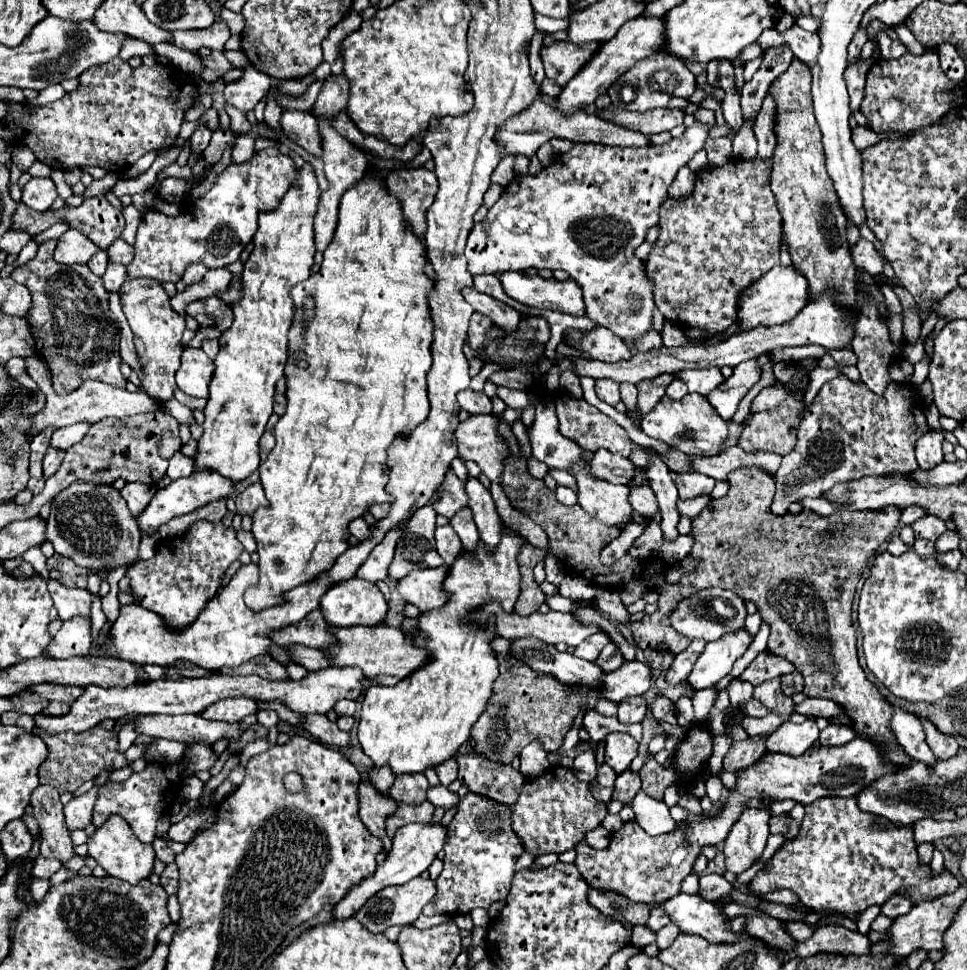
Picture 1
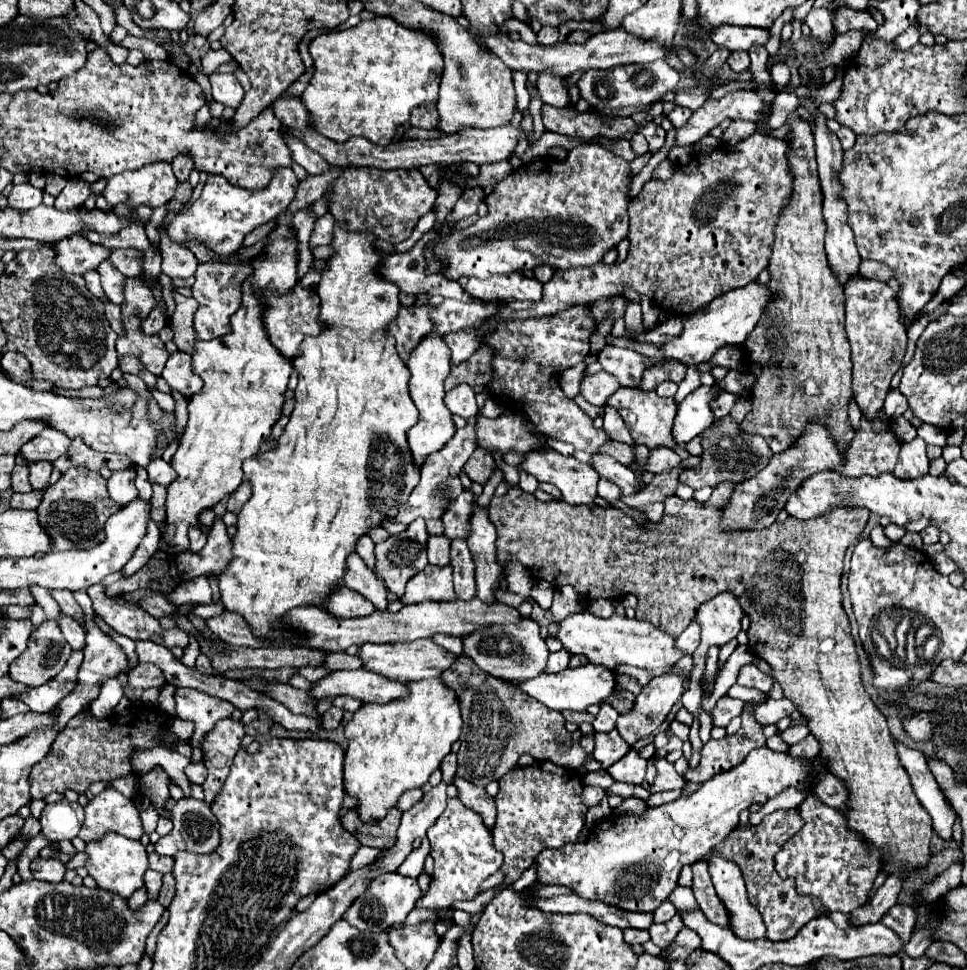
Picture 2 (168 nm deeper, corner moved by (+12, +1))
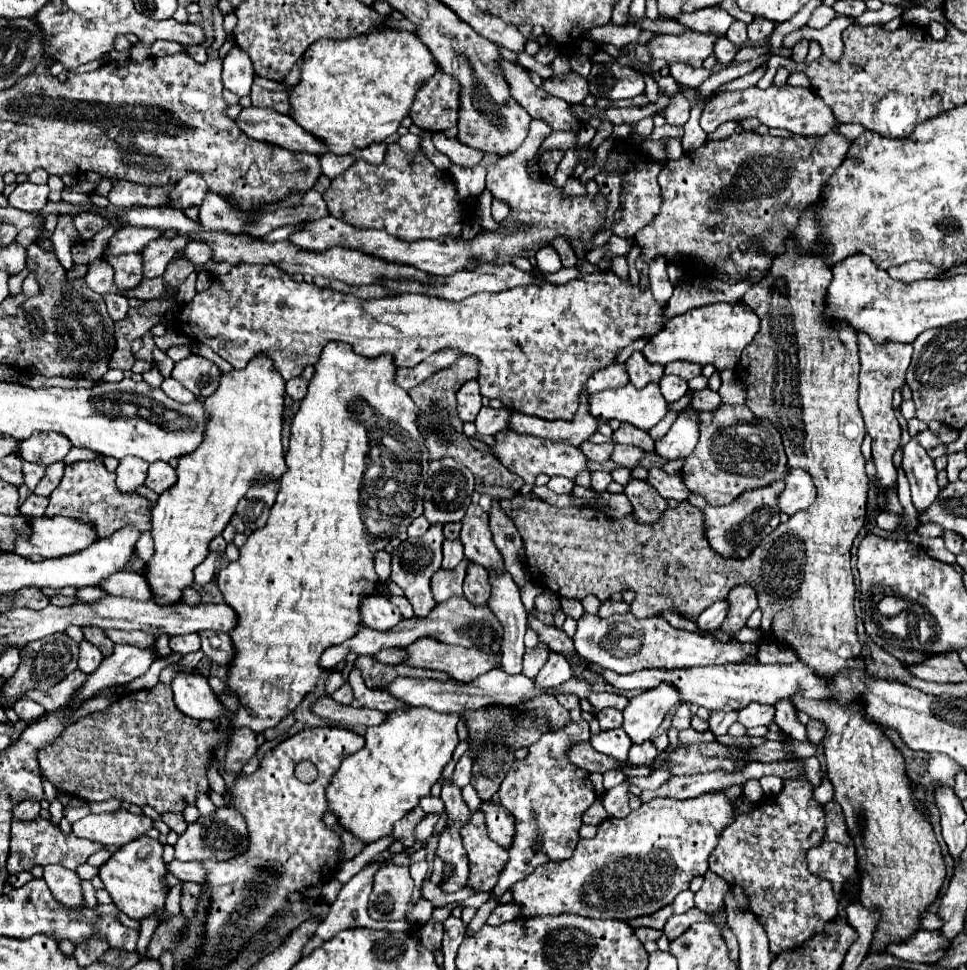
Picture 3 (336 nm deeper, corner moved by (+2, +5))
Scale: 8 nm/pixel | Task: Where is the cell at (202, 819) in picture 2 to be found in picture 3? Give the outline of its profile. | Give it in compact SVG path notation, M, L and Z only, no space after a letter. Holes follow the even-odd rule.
M218 807L212 815L200 815L198 821L190 823L188 829L178 837L176 859L178 861L204 861L204 859L230 859L238 853L244 853L248 845L248 831L244 817L230 807Z

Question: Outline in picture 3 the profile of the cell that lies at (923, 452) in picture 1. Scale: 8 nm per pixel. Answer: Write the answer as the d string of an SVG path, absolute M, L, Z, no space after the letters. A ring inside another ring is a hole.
M916 439L904 445L902 469L912 487L912 503L918 513L922 513L938 497L940 487L936 483L934 461L928 457L928 451Z

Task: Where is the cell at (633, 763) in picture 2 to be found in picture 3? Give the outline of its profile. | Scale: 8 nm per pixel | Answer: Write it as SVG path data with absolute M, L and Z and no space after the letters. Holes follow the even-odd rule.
M644 741L642 745L632 745L628 761L632 765L648 765L648 763L652 763L652 757L656 757L656 755L658 755L658 751L652 745L652 741Z

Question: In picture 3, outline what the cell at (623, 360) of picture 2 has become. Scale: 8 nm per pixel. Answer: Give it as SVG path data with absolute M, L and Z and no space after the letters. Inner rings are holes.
M634 351L632 357L626 361L626 369L630 375L630 383L634 383L638 389L648 385L648 383L658 383L664 375L662 365L652 365L642 351Z

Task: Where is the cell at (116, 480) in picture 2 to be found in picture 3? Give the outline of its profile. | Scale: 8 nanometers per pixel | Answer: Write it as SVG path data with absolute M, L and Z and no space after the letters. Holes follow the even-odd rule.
M124 457L116 469L116 487L124 493L134 493L146 481L148 463L140 457Z

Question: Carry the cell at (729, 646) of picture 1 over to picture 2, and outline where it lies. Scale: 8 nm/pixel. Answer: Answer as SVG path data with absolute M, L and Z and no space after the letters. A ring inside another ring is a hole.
M686 655L682 657L682 661L678 661L676 665L676 673L668 673L668 675L660 675L660 677L654 677L646 687L642 687L642 691L636 695L634 699L634 707L628 715L620 715L618 721L616 721L616 729L618 733L622 735L622 739L628 743L628 745L634 745L638 739L644 739L644 737L650 737L670 715L672 707L676 705L676 701L682 697L684 693L684 677L690 675L690 669L692 669L692 657Z

